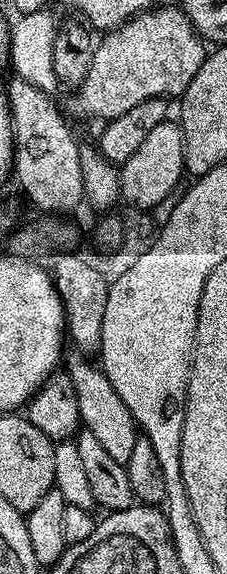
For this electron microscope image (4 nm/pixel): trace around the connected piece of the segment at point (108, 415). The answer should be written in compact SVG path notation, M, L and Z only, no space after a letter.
M72 351L72 354L70 353L66 357L66 371L70 375L70 379L74 383L74 391L78 395L81 426L100 440L102 448L113 459L118 459L118 463L127 465L138 436L138 426L134 415L130 415L130 407L126 407L126 403L122 403L118 391L114 391L114 383L110 383L110 379L106 379L99 364L92 362L91 365L88 362L91 360L79 352Z

